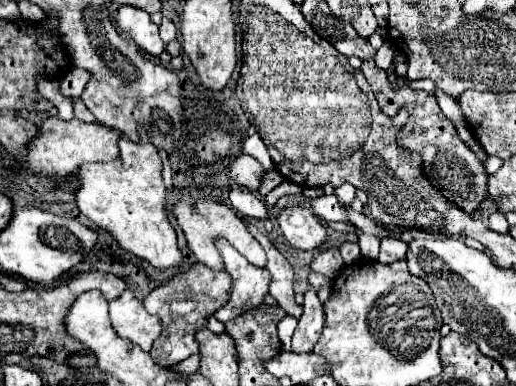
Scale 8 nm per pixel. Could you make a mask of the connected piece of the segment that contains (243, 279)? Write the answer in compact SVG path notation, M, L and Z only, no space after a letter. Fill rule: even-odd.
M226 240L218 242L218 250L224 258L226 270L232 276L234 282L234 294L230 296L230 302L214 314L220 322L228 322L238 316L238 312L246 312L250 304L258 308L264 302L264 296L268 294L268 284L272 280L270 272L266 268L258 270L256 266L250 266L250 262L238 254Z

